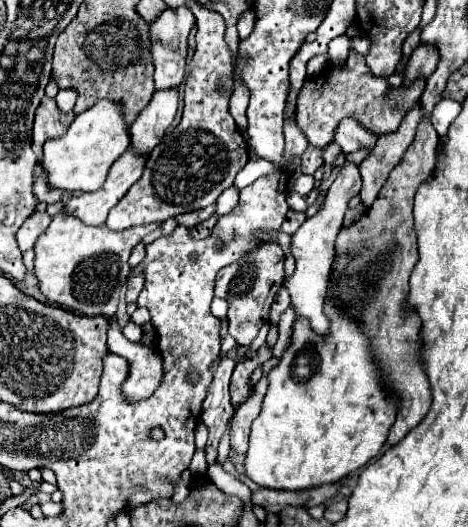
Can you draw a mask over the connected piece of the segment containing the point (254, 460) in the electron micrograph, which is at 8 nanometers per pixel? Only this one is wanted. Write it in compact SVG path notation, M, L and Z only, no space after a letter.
M329 297L325 299L325 315L331 319L331 335L321 339L309 331L305 321L297 321L293 325L291 345L285 349L281 363L269 373L269 389L263 399L263 409L251 425L249 449L245 453L245 475L259 487L301 491L337 483L369 463L387 441L397 409L389 401L389 391L369 351L369 339Z

